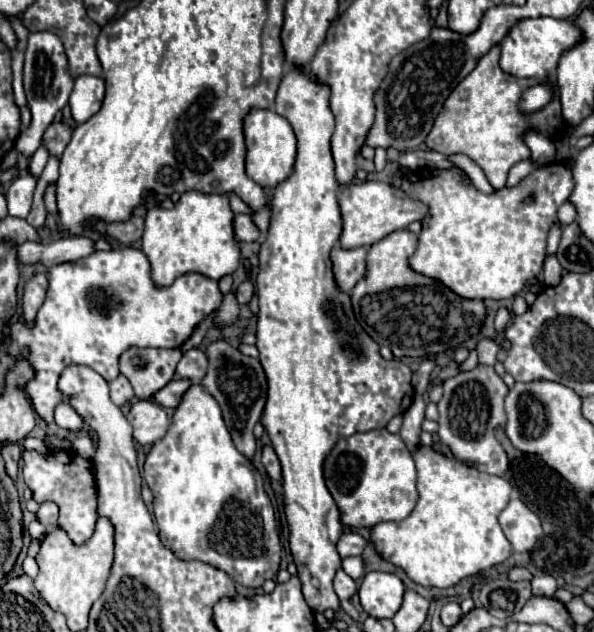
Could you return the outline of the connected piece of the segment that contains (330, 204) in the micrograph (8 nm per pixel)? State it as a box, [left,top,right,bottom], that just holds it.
[255,68,413,614]

